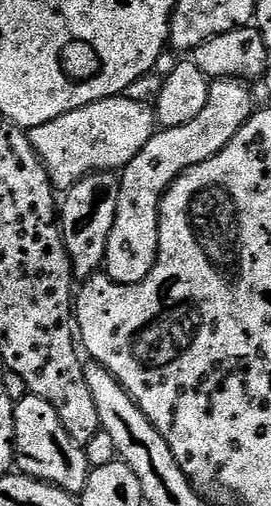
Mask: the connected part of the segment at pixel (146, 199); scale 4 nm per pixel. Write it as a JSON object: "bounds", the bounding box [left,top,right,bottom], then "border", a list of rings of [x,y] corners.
{"bounds":[103,79,253,285],"border":[[[233,79],[214,80],[208,89],[205,109],[201,109],[197,117],[193,117],[193,121],[185,121],[185,125],[156,130],[145,145],[145,149],[141,149],[141,153],[137,153],[137,157],[133,157],[133,161],[129,161],[129,165],[125,165],[123,170],[118,172],[117,217],[113,217],[113,230],[109,232],[109,245],[105,249],[103,262],[106,278],[121,285],[133,285],[140,283],[153,269],[155,254],[159,252],[159,204],[163,201],[163,192],[181,173],[185,173],[193,165],[209,161],[209,157],[221,153],[221,149],[225,149],[225,145],[229,145],[233,137],[237,137],[241,125],[245,125],[247,118],[253,114],[251,95],[243,87],[246,86],[242,82]]]}

